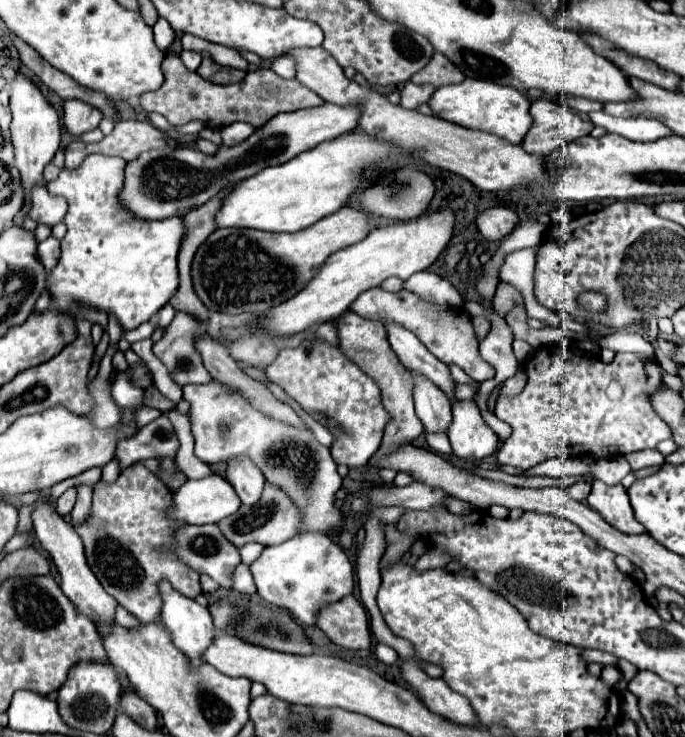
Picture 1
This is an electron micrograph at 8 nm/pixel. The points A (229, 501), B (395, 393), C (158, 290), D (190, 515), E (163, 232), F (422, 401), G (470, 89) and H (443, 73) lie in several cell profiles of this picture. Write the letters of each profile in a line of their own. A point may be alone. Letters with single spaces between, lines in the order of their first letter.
A D
B
C E
F
G
H

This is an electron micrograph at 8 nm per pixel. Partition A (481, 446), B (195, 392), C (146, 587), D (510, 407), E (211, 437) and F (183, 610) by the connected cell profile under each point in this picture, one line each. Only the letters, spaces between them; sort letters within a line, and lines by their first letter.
A
B E
C
D
F

